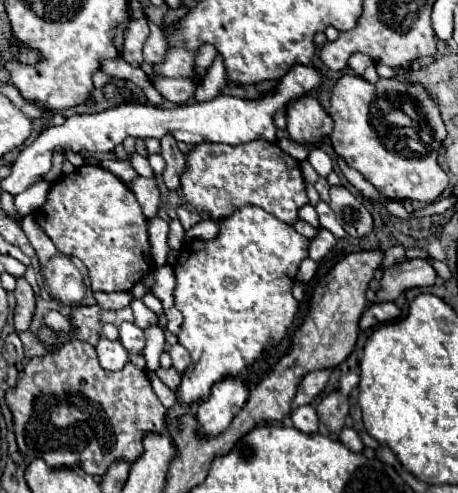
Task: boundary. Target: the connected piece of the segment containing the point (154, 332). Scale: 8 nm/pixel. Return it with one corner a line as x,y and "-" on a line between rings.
151,325
149,329
145,329
145,337
147,337
147,345
145,345
145,361
147,361
147,371
155,373
159,369
159,357
163,353
163,329
159,329
157,325

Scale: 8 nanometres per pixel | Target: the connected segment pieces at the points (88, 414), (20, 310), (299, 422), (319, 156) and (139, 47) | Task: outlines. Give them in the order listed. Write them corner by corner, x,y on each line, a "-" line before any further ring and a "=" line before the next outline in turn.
69,339
67,343
47,351
43,357
31,359
19,373
17,385
7,391
5,401
13,413
13,429
23,455
41,457
49,467
79,467
97,477
103,477
117,461
133,463
143,455
143,437
147,433
161,433
167,415
167,409
151,389
151,381
143,369
127,363
117,373
103,371
95,347
79,339
=
23,277
17,279
15,295
17,295
17,309
15,309
13,325
15,325
15,331
17,333
23,333
23,331
29,329
31,319
33,319
33,311
35,311
35,295
33,295
33,289
31,289
31,285
=
303,405
303,407
293,409
291,421
293,421
295,429
299,429
301,433
307,433
307,435
317,433
317,429
319,429
319,419
317,419
317,413
311,405
=
319,147
311,151
309,163
313,165
313,169
315,169
321,177
327,177
327,175
333,171
333,161
331,161
331,157
329,157
323,149
319,149
=
143,15
141,19
133,19
127,33
125,33
125,49
123,49
123,59
131,67
141,67
143,63
143,43
149,35
147,27
147,17

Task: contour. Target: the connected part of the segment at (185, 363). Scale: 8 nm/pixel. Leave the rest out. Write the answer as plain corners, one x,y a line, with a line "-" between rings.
177,343
177,345
173,345
173,347
171,347
169,355
171,355
171,359
173,359
173,367
177,369
177,373
179,373
179,375
183,375
183,373
187,371
187,367
191,365
189,351

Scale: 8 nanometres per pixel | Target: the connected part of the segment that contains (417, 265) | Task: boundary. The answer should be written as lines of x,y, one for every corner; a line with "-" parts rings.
411,259
399,265
385,269
381,279
381,291
377,293
379,301
395,301
397,295
401,295
405,289
429,287
437,279
437,271
427,259

